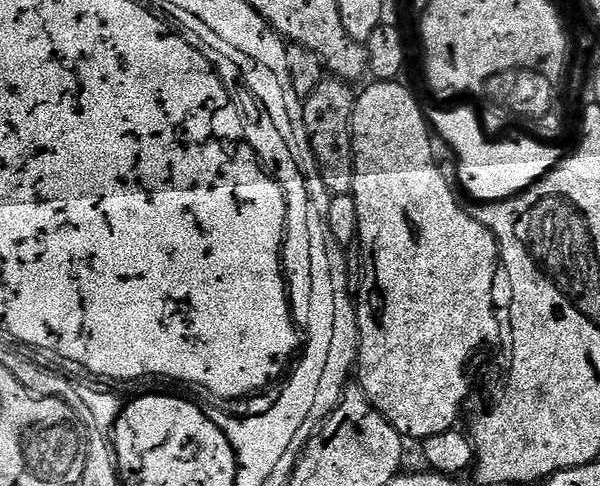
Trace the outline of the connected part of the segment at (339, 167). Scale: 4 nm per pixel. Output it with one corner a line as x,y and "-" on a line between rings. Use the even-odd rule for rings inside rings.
326,76
310,92
310,96
303,99
304,127
307,138
312,145
316,157
316,165
320,167
320,179
326,184
329,195
351,194
354,184
354,155
352,152
352,121
356,107
357,91
352,90
351,81
335,76

